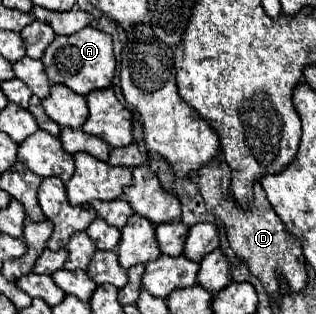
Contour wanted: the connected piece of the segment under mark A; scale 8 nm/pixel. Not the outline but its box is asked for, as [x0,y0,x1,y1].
[41,26,115,96]

